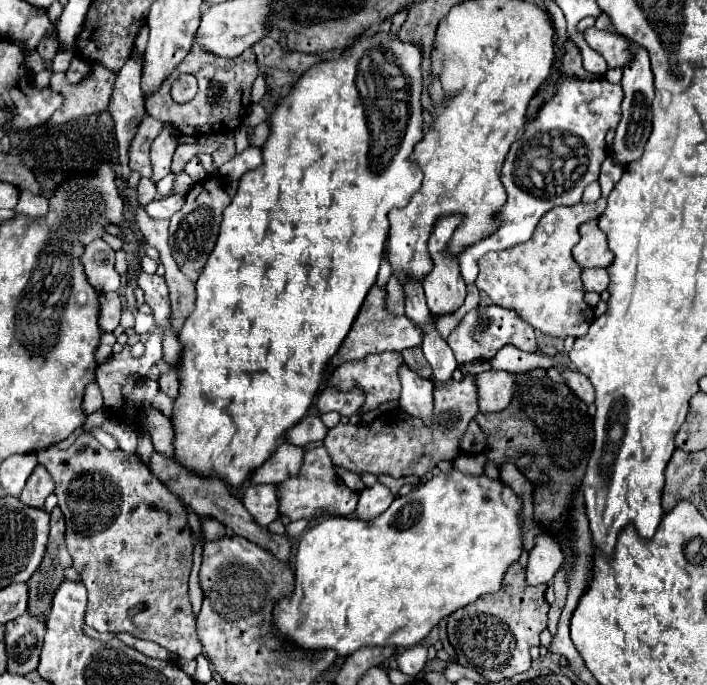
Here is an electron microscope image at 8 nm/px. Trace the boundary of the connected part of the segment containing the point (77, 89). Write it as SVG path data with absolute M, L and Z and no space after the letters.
M93 64L93 76L79 84L71 84L61 72L53 74L51 86L65 98L65 102L51 116L49 126L65 124L83 116L103 112L109 104L113 82L115 82L115 72L103 68L101 64Z

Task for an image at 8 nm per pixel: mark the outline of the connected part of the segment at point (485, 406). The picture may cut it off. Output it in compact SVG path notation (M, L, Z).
M489 370L477 376L479 386L479 410L481 412L499 412L507 408L513 398L515 374L503 370Z

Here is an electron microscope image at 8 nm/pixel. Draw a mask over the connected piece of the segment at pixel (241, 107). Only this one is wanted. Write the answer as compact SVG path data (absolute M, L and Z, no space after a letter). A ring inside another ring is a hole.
M193 44L191 52L185 56L185 60L179 64L179 68L163 82L163 86L149 98L145 104L145 110L149 116L171 124L181 134L195 134L195 136L207 136L207 134L219 134L219 132L233 132L241 120L245 118L249 106L251 106L251 86L259 74L259 68L255 62L245 62L243 56L235 60L217 58L209 52L203 52L197 44ZM181 74L193 74L199 82L197 96L187 104L177 104L171 108L171 96L169 88L175 78Z

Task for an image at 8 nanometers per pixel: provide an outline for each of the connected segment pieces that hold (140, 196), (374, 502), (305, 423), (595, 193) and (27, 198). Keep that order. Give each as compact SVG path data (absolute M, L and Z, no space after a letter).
M149 178L139 180L139 184L137 184L137 200L139 200L141 206L149 204L155 198L155 192L157 192L157 188Z
M375 482L373 486L359 492L359 504L357 504L355 516L361 520L373 520L379 514L383 514L393 500L395 496L391 494L391 490L385 484Z
M309 414L305 416L303 420L299 420L291 432L287 434L285 442L293 444L293 446L305 446L305 444L311 444L311 442L319 442L323 440L327 434L327 428L325 424L321 422L321 418L317 414Z
M591 182L591 184L585 188L581 202L595 202L595 200L599 200L599 198L601 198L601 186L599 186L599 182Z
M23 190L19 196L19 204L15 206L17 214L25 214L29 218L45 216L49 210L49 200L45 196L35 196L29 190Z

